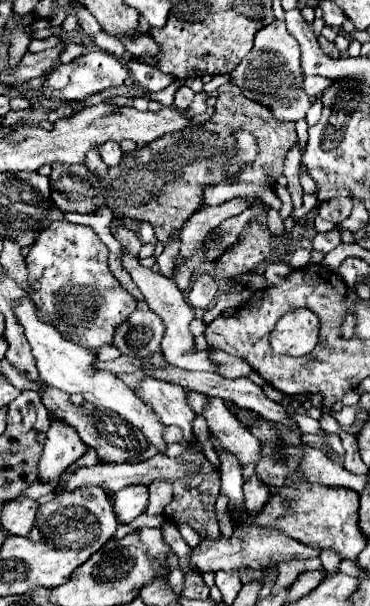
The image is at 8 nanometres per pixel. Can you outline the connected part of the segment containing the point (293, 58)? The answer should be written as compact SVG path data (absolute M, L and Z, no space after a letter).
M274 22L256 32L254 48L240 60L230 78L246 98L262 102L282 122L298 122L310 108L310 98L302 90L304 74L300 66L300 48L284 22Z

